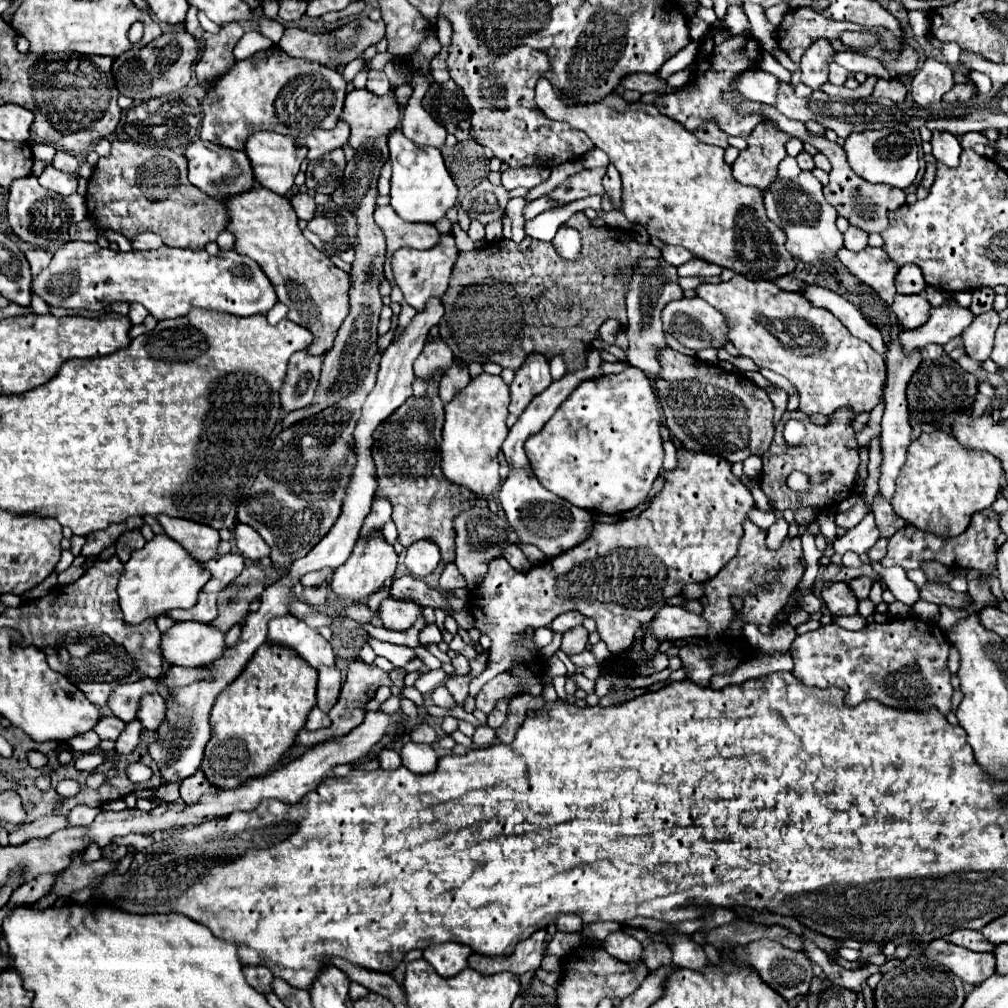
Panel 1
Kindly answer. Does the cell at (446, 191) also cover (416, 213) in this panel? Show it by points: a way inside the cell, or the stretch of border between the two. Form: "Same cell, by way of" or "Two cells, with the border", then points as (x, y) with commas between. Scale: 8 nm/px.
Same cell, by way of (421, 210)

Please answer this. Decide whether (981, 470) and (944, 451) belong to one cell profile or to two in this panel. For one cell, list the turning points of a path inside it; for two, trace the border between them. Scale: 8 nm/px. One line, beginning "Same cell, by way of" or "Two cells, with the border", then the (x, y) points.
Same cell, by way of (975, 470)

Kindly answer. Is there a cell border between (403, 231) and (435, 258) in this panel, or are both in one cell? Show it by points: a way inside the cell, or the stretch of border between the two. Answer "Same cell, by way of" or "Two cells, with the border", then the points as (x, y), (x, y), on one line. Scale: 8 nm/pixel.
Two cells, with the border (404, 302), (404, 293), (396, 284), (394, 272), (392, 271), (392, 257), (394, 253), (401, 248), (433, 249), (441, 243), (442, 234)

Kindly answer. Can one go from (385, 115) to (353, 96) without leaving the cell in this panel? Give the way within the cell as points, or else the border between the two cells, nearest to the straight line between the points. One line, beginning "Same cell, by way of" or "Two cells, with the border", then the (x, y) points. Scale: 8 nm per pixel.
Same cell, by way of (371, 116)

